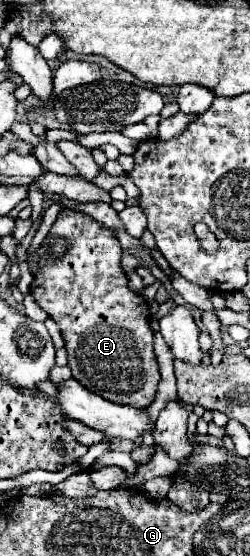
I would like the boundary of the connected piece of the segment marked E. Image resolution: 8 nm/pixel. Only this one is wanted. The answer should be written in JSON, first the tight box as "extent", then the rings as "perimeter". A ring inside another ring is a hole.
{"extent":[30,211,160,407],"perimeter":[[[62,211],[50,233],[54,237],[68,239],[70,247],[62,257],[54,257],[54,261],[40,261],[42,271],[38,271],[34,277],[30,295],[48,313],[48,317],[56,321],[66,343],[64,347],[68,351],[68,367],[72,369],[74,379],[108,401],[132,407],[148,407],[156,397],[156,387],[160,381],[158,361],[152,355],[148,303],[138,293],[128,289],[126,273],[120,267],[122,249],[118,239],[96,219],[78,211]]]}

